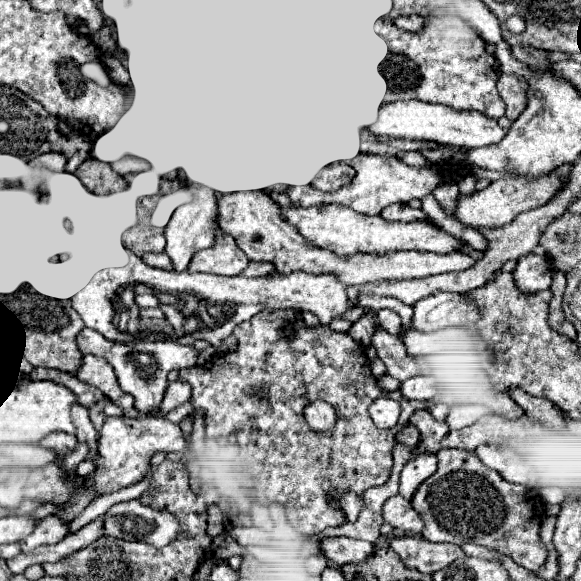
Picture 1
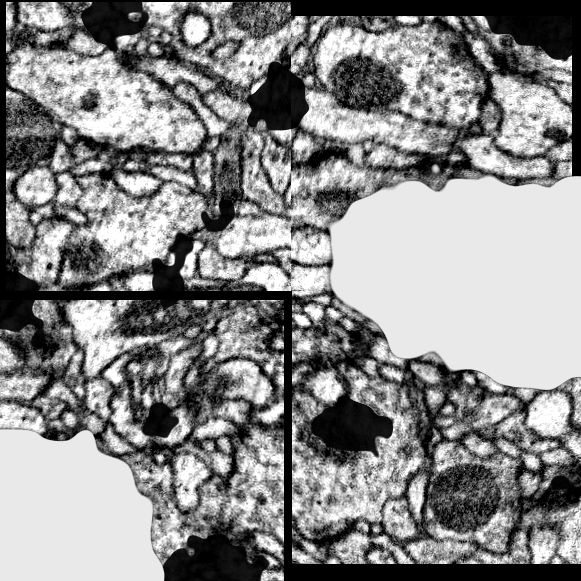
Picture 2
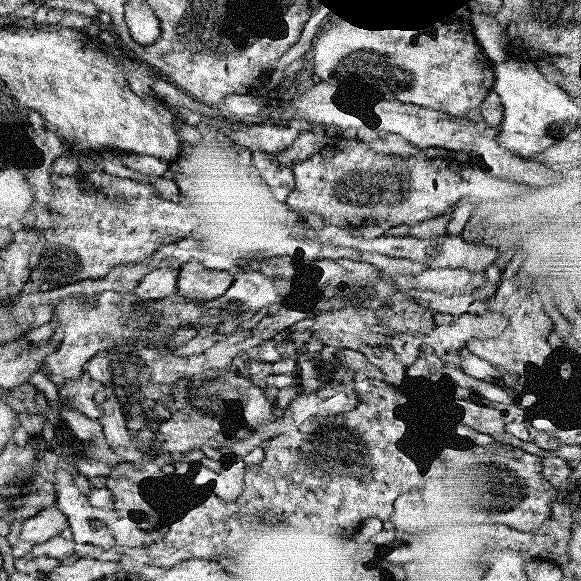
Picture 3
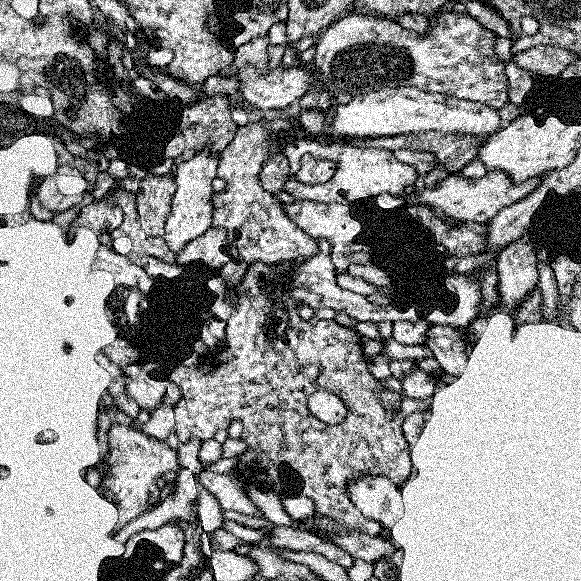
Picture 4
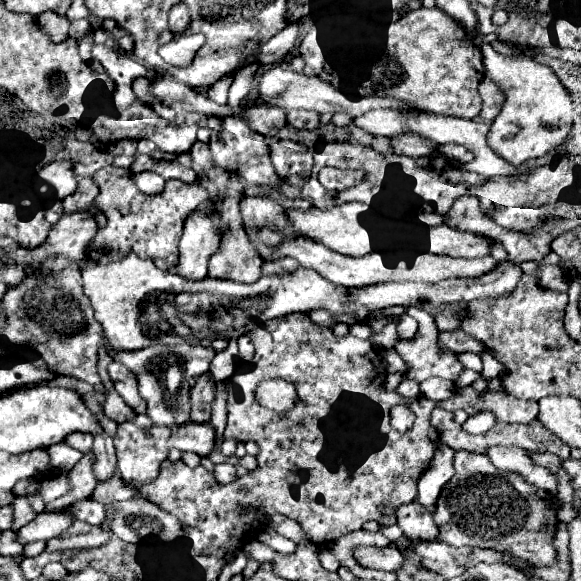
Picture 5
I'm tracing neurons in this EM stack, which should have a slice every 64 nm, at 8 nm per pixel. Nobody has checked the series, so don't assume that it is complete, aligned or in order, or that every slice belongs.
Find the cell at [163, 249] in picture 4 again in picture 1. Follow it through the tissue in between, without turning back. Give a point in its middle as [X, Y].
[159, 260]

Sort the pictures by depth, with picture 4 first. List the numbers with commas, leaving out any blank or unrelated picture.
4, 1, 5, 2, 3

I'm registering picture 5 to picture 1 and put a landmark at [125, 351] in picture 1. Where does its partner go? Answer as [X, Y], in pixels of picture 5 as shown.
[144, 354]

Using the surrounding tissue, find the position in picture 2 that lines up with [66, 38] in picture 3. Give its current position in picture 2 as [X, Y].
[110, 59]

